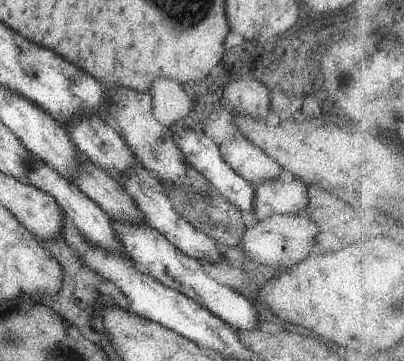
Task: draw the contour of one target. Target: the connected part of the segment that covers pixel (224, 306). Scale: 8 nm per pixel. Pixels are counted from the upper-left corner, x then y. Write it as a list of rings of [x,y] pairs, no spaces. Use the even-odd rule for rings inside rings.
[[[112,221],[111,224],[119,237],[124,253],[136,267],[150,274],[164,287],[179,291],[193,299],[198,305],[205,307],[210,313],[236,330],[258,329],[258,315],[252,303],[230,286],[217,283],[213,277],[208,276],[196,258],[182,253],[175,245],[166,241],[163,235],[148,225],[136,226],[135,224]]]

